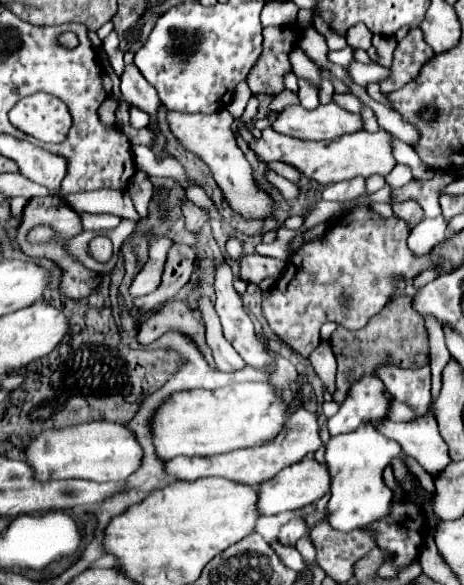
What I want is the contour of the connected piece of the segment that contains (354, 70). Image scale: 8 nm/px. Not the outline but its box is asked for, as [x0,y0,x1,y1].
[349,62,389,86]

